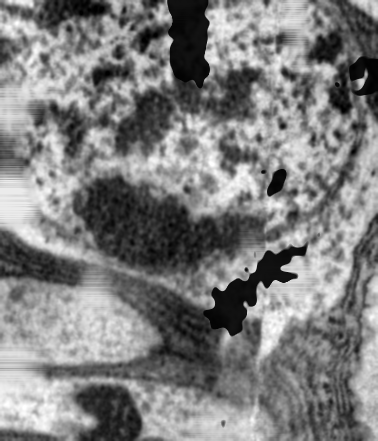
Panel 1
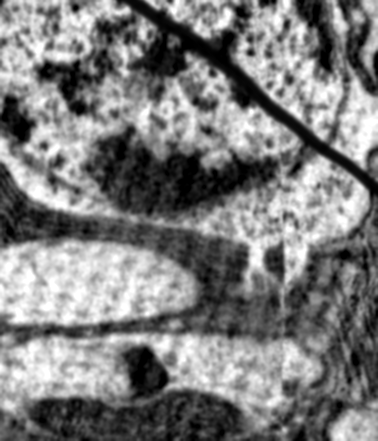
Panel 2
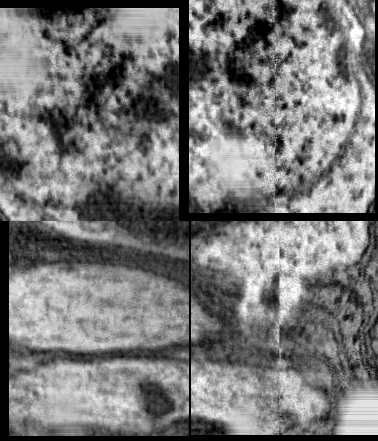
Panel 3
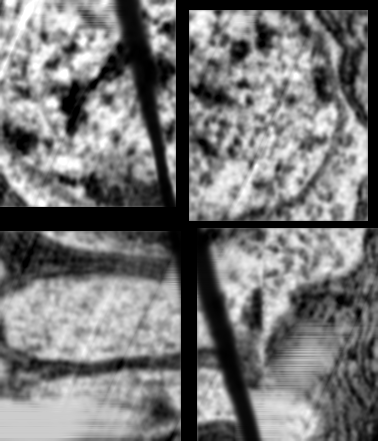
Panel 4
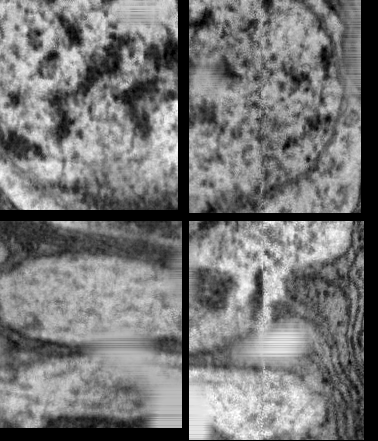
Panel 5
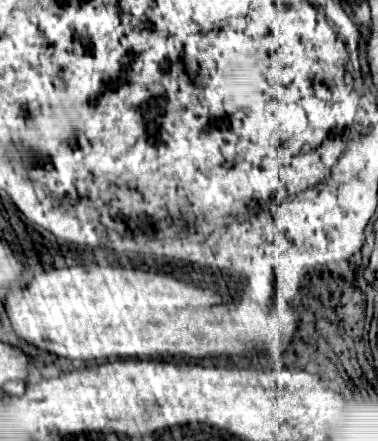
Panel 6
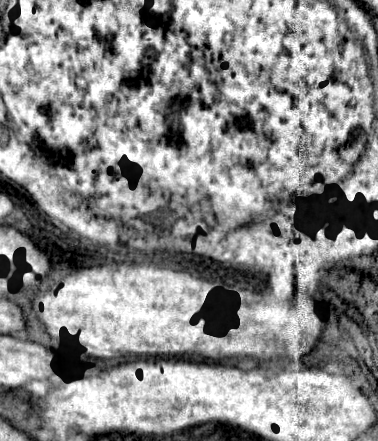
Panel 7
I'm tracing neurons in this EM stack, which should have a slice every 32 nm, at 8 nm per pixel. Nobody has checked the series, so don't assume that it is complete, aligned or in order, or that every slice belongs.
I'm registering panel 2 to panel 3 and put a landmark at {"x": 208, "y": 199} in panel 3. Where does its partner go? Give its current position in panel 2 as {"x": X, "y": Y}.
{"x": 213, "y": 167}

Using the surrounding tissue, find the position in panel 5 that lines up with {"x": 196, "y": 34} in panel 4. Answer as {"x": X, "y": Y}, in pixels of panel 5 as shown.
{"x": 213, "y": 10}

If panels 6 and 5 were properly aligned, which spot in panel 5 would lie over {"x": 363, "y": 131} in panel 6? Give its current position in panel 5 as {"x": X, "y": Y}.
{"x": 346, "y": 123}

